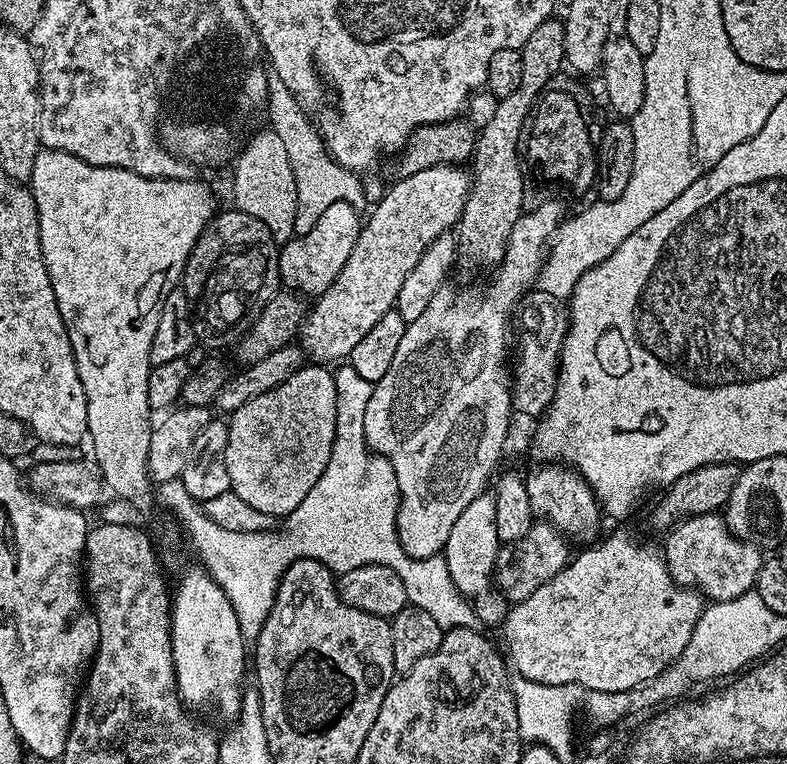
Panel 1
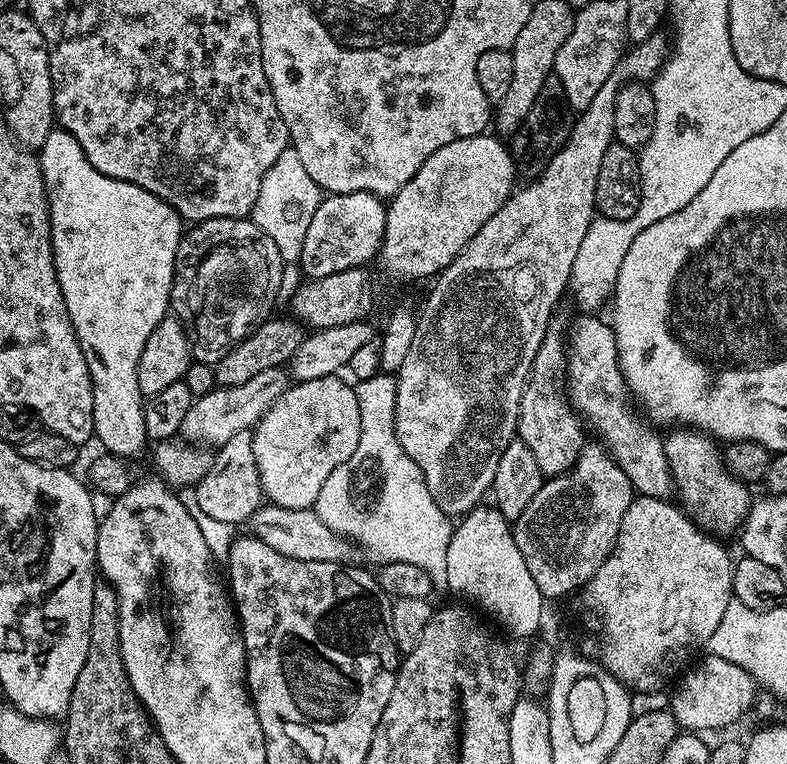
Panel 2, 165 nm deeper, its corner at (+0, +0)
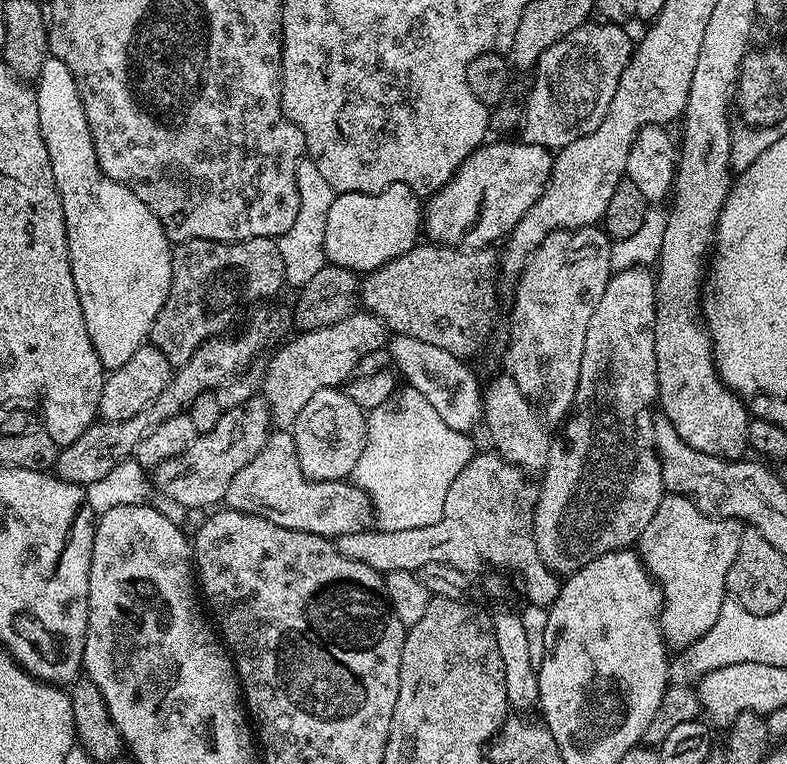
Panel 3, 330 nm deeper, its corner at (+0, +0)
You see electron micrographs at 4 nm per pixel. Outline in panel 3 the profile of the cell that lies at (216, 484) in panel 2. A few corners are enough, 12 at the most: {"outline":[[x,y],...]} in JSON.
{"outline":[[273,431],[223,503],[286,530],[366,532],[372,503],[347,479],[304,476]]}

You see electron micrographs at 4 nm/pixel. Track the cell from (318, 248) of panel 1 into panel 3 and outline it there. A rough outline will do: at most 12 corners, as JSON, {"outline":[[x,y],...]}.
{"outline":[[410,186],[342,192],[324,258],[367,274],[415,248],[422,200]]}

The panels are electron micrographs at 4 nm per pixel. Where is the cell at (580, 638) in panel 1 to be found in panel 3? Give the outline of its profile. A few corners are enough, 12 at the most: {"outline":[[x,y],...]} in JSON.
{"outline":[[665,494],[638,541],[669,649],[718,619],[745,525]]}

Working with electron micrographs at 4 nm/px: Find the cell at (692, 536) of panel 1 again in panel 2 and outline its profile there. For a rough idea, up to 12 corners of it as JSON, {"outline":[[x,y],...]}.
{"outline":[[688,426],[664,436],[683,507],[709,529],[741,523],[749,485],[721,445]]}

